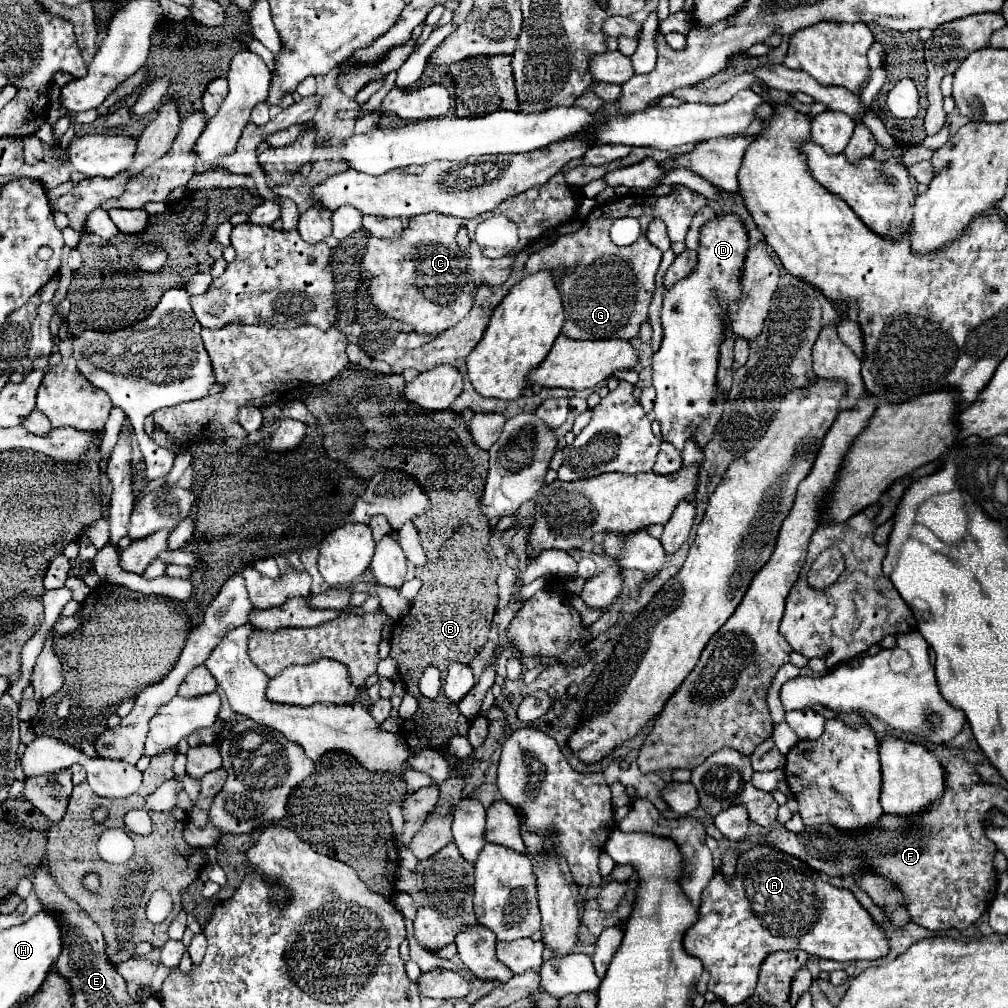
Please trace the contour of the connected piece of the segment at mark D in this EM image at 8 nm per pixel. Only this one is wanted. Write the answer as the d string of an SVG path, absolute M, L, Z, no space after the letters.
M724 214L712 220L702 228L700 248L698 248L698 264L692 274L680 280L664 298L662 306L662 328L664 338L660 350L654 354L652 360L652 374L654 374L654 388L656 388L656 402L654 414L662 426L662 438L674 444L678 450L684 448L688 440L694 440L698 448L706 448L714 436L714 428L722 418L722 408L726 402L726 392L718 392L716 384L716 368L718 368L718 350L720 342L724 340L724 326L728 322L728 306L736 298L740 298L740 274L742 262L748 252L748 234L742 220L734 214Z

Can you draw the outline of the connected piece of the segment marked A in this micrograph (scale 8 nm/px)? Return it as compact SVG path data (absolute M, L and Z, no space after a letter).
M754 844L750 846L738 860L738 870L736 870L736 876L732 878L732 882L726 882L722 874L714 874L714 878L708 882L708 886L702 890L702 904L700 904L700 910L698 910L698 920L686 930L684 934L684 950L690 954L690 956L696 956L700 958L700 962L704 964L704 970L710 974L710 982L708 982L708 990L716 994L716 998L720 998L726 1006L734 1006L734 1004L740 1004L744 1002L746 998L752 996L754 988L756 988L756 978L758 978L758 968L760 964L764 962L764 958L772 952L778 952L778 950L804 950L812 956L818 956L818 958L828 958L828 960L878 960L882 956L886 956L890 952L890 946L888 946L888 936L884 932L882 926L878 926L874 922L874 918L868 914L868 910L856 900L856 896L846 890L846 888L836 888L828 882L824 882L820 878L818 872L812 872L804 862L800 860L794 860L792 856L776 850L776 848L770 848L766 844Z

